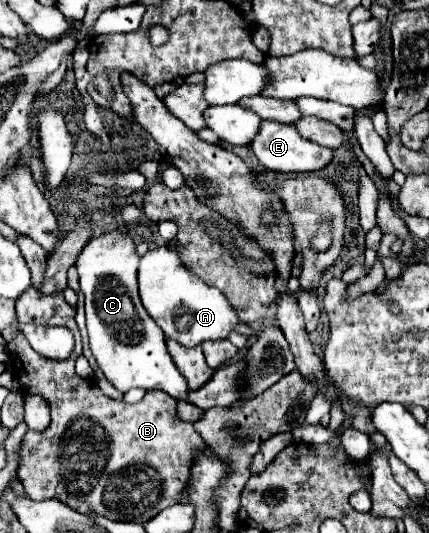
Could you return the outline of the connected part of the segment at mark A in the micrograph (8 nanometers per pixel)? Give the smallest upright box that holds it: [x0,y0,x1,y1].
[138,246,238,346]

